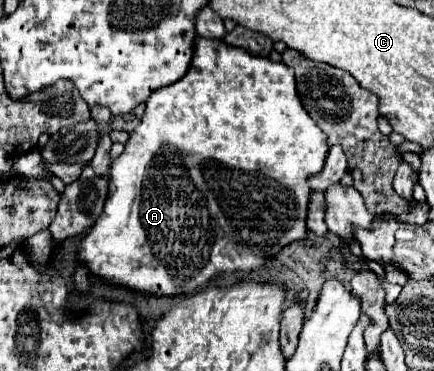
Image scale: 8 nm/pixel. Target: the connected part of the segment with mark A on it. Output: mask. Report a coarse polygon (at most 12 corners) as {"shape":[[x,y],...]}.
{"shape":[[195,37],[79,243],[193,293],[307,233],[293,69]]}

